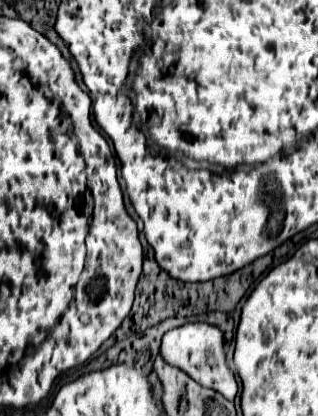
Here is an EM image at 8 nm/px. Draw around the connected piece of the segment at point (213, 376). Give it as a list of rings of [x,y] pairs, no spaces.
[[[188,323],[176,329],[170,329],[162,337],[160,355],[168,365],[174,365],[188,373],[196,383],[202,387],[210,387],[218,393],[222,393],[226,399],[234,399],[238,393],[238,383],[232,373],[232,369],[226,365],[226,353],[224,353],[224,337],[218,327],[208,323]]]

